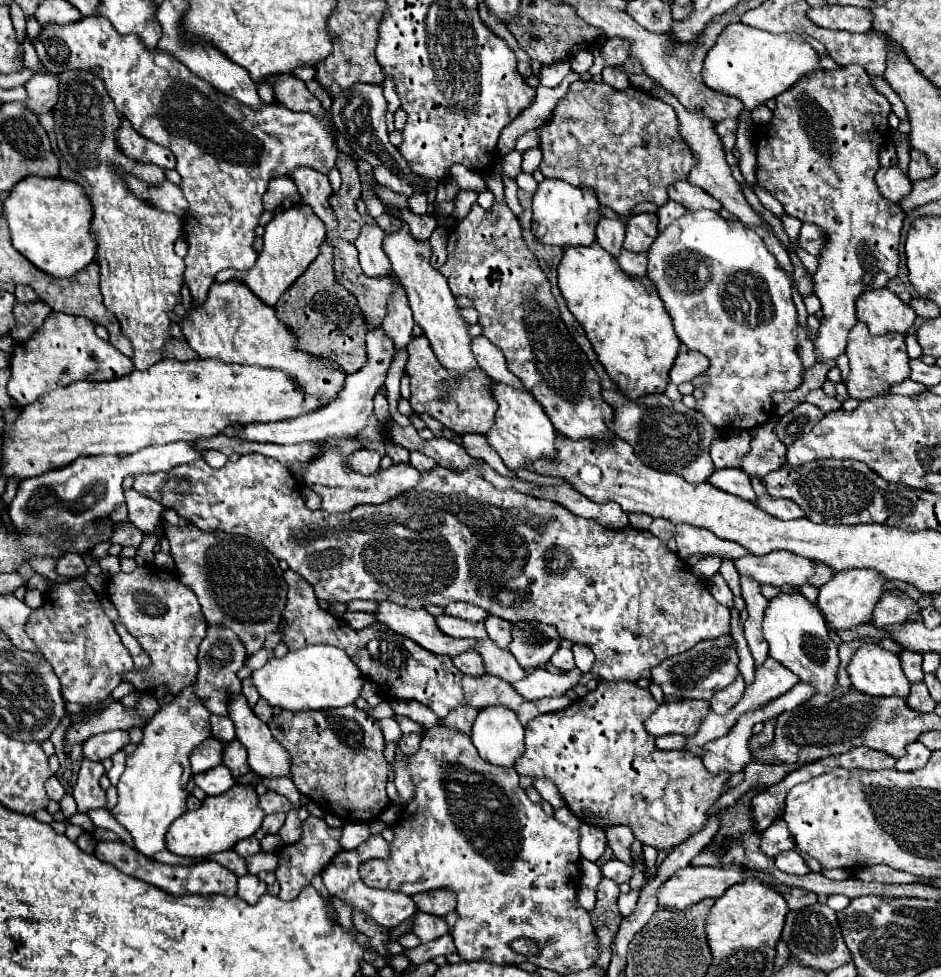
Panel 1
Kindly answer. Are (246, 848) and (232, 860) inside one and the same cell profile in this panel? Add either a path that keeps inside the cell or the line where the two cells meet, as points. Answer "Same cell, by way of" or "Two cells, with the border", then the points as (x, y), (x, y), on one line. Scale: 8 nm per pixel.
Two cells, with the border (233, 849), (235, 850), (235, 852), (237, 852), (237, 854), (239, 854), (239, 856), (242, 856), (244, 859), (246, 859)

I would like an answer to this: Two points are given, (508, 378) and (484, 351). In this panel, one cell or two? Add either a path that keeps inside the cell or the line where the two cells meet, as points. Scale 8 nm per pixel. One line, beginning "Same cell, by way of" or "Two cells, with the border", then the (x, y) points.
Same cell, by way of (495, 364)

